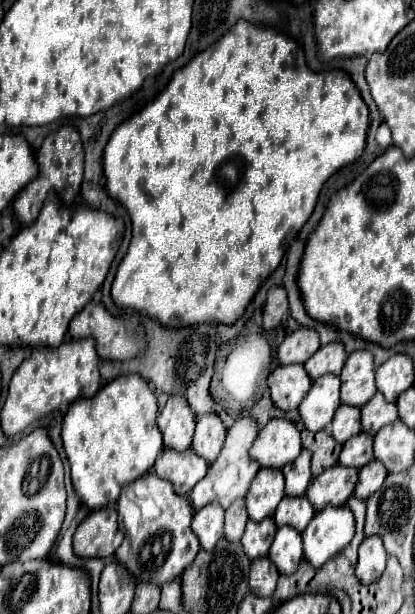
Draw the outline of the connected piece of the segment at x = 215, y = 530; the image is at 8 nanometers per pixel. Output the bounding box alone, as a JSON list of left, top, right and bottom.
[192,502,224,550]

